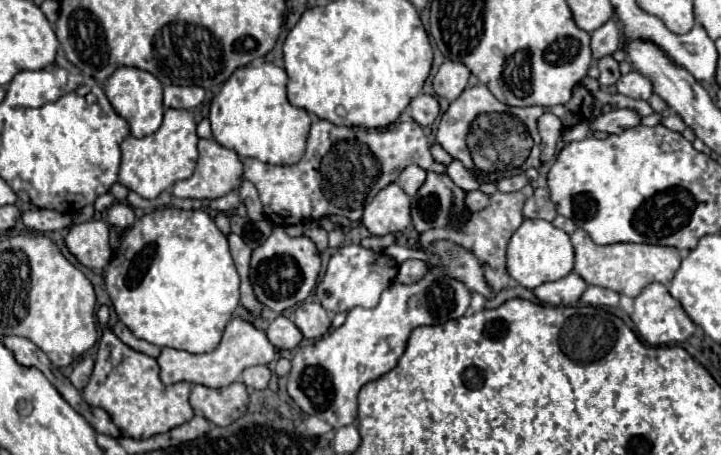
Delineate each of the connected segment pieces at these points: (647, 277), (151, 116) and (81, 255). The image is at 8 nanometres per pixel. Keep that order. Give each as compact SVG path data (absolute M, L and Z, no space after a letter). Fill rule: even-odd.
M577 229L571 235L571 243L575 247L575 273L579 277L583 277L589 285L613 289L627 297L637 297L649 283L655 281L667 285L681 265L681 251L675 247L647 245L647 243L595 245L583 229Z
M119 67L105 83L105 95L115 111L127 119L133 137L145 137L159 129L163 121L163 87L159 79L137 67Z
M87 221L71 227L65 243L69 251L91 269L103 269L111 259L109 225L105 221Z

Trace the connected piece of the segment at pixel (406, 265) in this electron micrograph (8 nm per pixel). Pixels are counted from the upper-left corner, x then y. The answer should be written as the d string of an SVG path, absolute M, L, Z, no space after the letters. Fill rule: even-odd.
M409 259L409 261L403 261L399 265L399 273L395 277L397 283L415 283L419 281L423 275L427 273L427 265L423 261L417 261L417 259Z

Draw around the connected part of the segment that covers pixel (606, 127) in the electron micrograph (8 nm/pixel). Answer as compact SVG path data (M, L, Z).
M615 109L609 113L603 113L591 123L591 129L595 131L607 131L607 133L621 133L625 129L637 127L641 121L641 115L633 109Z

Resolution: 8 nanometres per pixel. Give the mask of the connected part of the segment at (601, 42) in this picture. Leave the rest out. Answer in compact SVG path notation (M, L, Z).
M609 19L607 23L603 23L603 27L599 27L591 33L591 49L593 49L595 59L613 55L613 51L619 47L619 43L621 43L621 31L619 31L619 23L615 19Z

